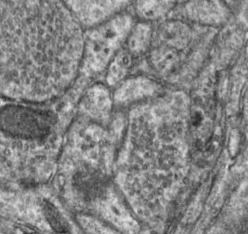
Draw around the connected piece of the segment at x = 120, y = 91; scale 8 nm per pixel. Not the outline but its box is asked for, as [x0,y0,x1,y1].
[112,75,165,109]

